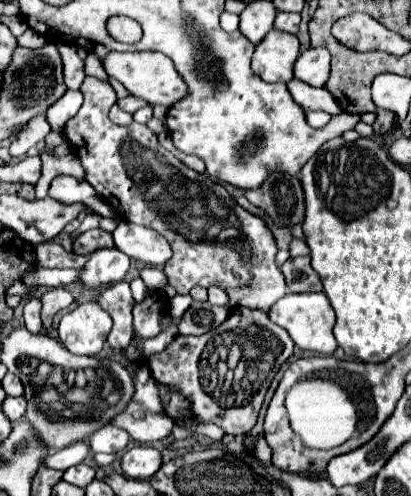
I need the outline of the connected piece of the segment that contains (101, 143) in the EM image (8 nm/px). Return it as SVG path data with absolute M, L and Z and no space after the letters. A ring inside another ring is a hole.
M85 77L79 89L85 97L79 113L67 121L65 125L65 139L71 145L71 151L81 159L81 165L85 169L85 179L95 187L95 191L111 203L117 213L131 223L145 225L159 235L163 235L171 249L173 257L165 263L165 273L169 277L169 285L175 287L179 295L187 295L191 287L211 287L217 285L229 295L231 307L247 307L247 309L261 309L265 313L271 311L273 303L277 303L285 293L285 277L281 269L275 263L275 239L265 227L265 223L247 213L243 207L237 205L237 201L225 191L225 187L207 175L195 173L189 167L185 167L173 153L163 149L157 143L157 135L141 123L131 125L115 125L109 115L107 107L113 105L115 89L97 77Z

